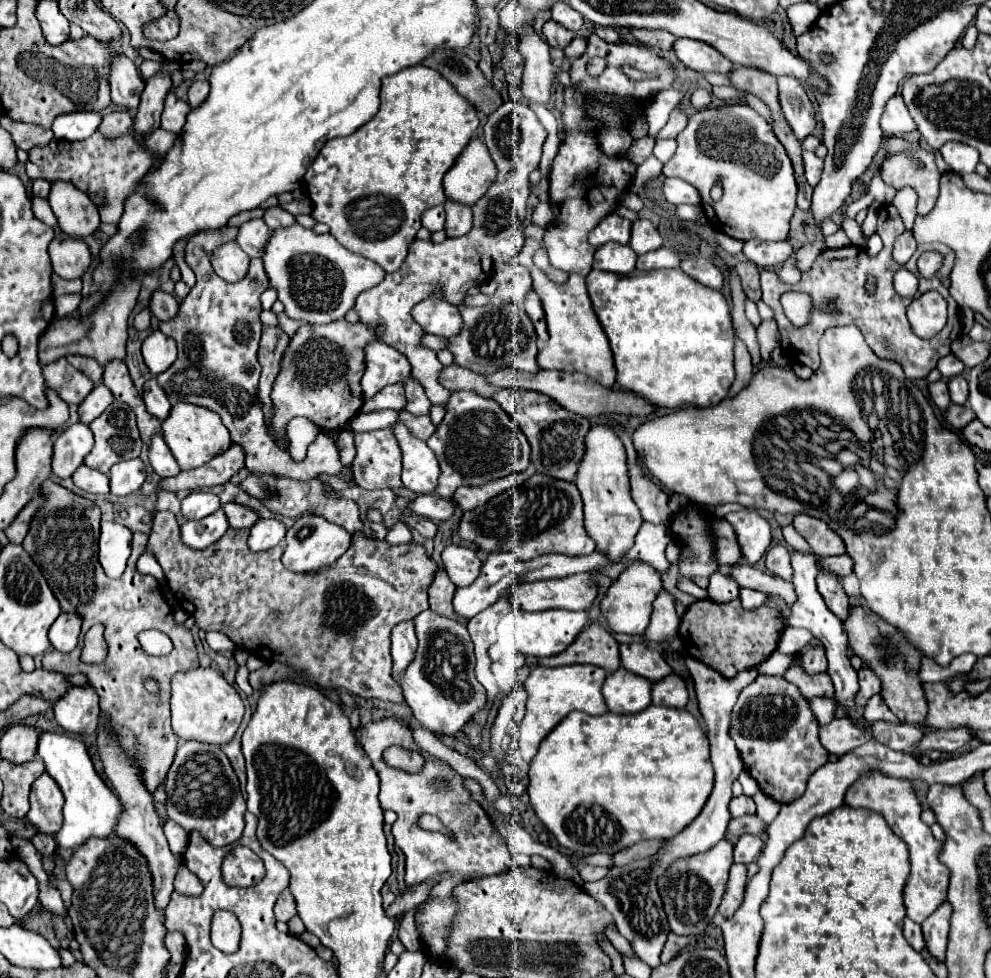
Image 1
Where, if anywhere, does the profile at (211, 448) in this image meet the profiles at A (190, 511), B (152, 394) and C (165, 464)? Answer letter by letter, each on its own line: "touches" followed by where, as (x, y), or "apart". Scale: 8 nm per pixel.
A: apart
B: touches (168, 413)
C: touches (170, 451)

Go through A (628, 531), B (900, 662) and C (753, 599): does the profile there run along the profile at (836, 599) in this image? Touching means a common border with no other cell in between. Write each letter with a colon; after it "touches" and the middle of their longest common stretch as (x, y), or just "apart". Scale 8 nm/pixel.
A: apart
B: touches (847, 614)
C: apart

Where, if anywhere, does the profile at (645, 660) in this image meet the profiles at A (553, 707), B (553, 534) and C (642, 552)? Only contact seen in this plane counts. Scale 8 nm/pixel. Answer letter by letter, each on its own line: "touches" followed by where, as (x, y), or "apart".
A: apart
B: apart
C: apart

